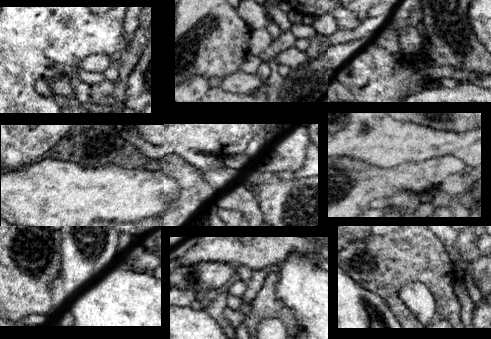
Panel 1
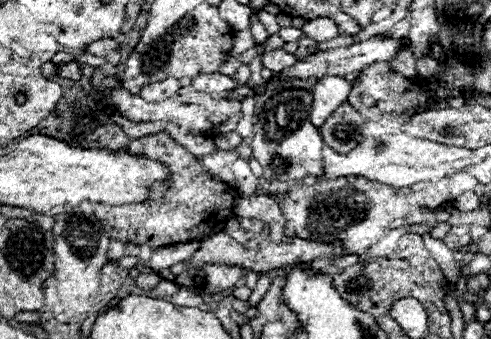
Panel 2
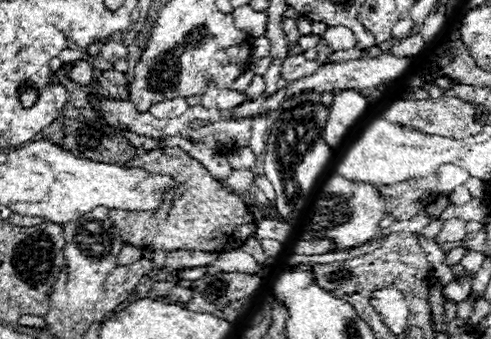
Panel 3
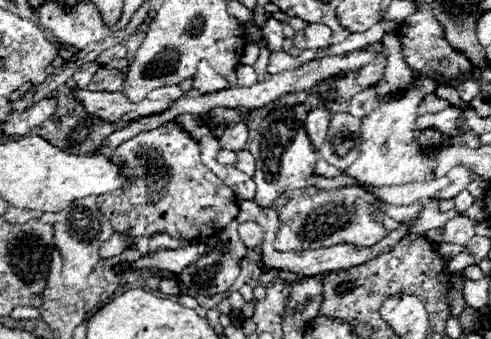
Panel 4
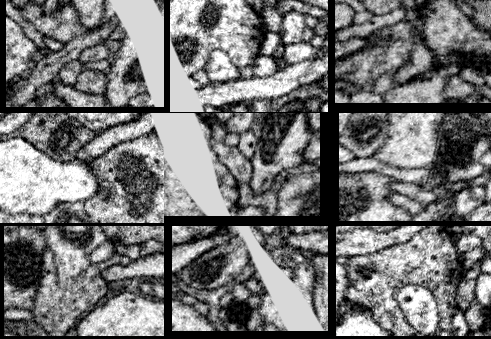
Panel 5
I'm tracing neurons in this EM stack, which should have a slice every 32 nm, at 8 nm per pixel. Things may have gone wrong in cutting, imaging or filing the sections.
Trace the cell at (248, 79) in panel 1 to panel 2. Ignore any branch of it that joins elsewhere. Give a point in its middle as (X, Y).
(210, 83)

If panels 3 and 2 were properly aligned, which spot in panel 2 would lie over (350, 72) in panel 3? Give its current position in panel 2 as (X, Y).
(331, 62)

